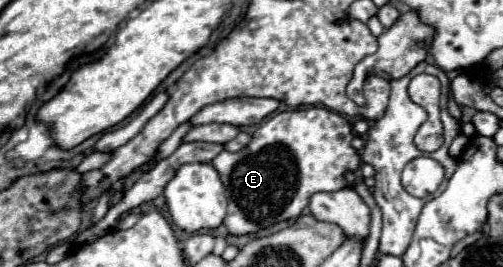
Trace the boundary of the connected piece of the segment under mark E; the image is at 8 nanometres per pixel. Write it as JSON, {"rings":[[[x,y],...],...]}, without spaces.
{"rings":[[[312,106],[304,110],[286,110],[274,114],[256,128],[250,144],[244,150],[220,152],[212,160],[212,166],[218,170],[228,196],[228,214],[224,218],[228,232],[234,236],[252,234],[276,222],[298,218],[302,210],[308,206],[312,194],[336,192],[346,188],[348,182],[344,180],[344,172],[346,170],[354,172],[360,166],[360,154],[350,144],[352,138],[354,138],[352,124],[342,114],[332,112],[328,108]]]}

